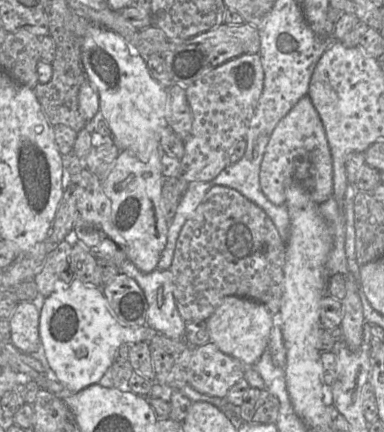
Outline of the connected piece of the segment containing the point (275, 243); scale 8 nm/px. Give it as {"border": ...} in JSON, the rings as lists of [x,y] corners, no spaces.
{"border":[[[226,186],[211,187],[184,223],[175,247],[170,271],[177,309],[185,321],[206,321],[227,296],[249,298],[262,303],[269,314],[279,314],[284,293],[285,242],[265,211]]]}

